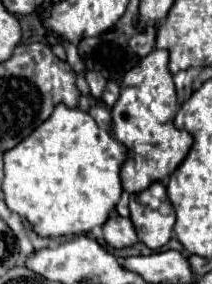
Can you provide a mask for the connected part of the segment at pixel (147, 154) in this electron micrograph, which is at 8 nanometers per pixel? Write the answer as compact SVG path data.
M154 49L148 53L148 57L142 57L124 73L120 83L120 99L112 107L112 135L126 147L120 179L128 193L140 193L150 183L166 179L188 155L192 147L192 135L174 127L176 111L178 101L172 73L168 71L168 51Z

